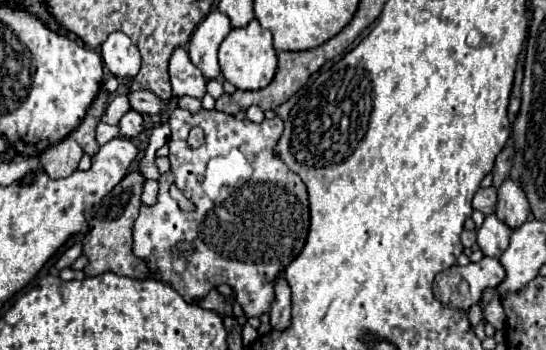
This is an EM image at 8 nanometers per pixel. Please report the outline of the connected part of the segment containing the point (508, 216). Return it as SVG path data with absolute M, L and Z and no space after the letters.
M506 178L497 193L496 216L512 230L522 226L530 218L530 206L520 184L516 180Z

